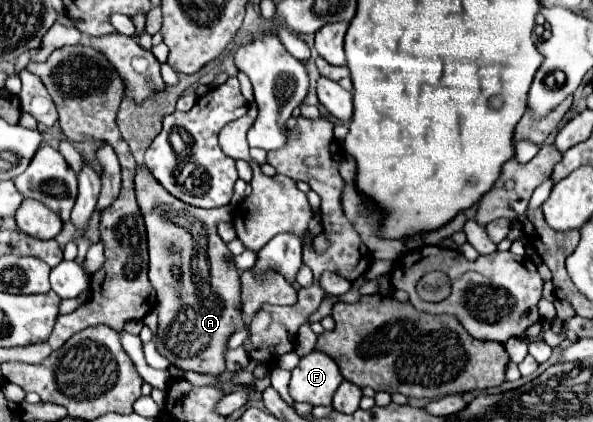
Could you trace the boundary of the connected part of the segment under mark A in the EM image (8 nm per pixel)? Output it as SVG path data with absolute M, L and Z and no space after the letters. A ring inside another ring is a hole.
M146 166L138 168L134 184L138 206L142 210L148 232L148 276L158 292L158 336L154 340L156 348L182 370L220 376L226 370L226 340L244 324L238 310L238 270L234 268L230 250L216 232L216 224L220 220L232 220L232 208L222 206L214 210L204 210L184 204L160 186L146 170ZM172 264L180 264L182 268L180 282L170 276Z

